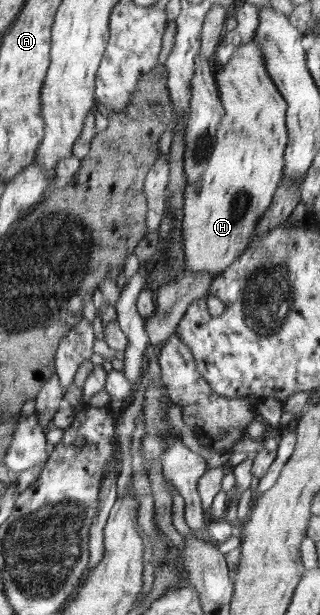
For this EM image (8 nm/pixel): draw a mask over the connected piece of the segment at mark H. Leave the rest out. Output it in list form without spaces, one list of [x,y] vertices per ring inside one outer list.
[[[253,38],[247,44],[239,46],[223,68],[214,70],[225,115],[219,122],[210,160],[199,181],[201,184],[199,195],[195,191],[195,185],[186,182],[183,195],[182,232],[185,272],[204,273],[212,275],[213,279],[221,277],[251,245],[249,240],[253,236],[253,230],[257,228],[257,222],[261,222],[261,216],[269,209],[273,196],[282,183],[286,164],[284,153],[288,146],[286,128],[288,104],[267,73],[259,42]]]

